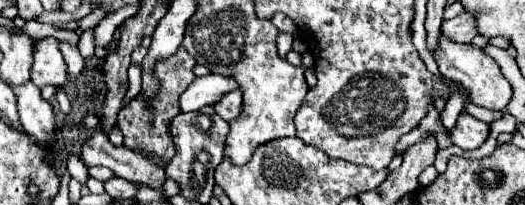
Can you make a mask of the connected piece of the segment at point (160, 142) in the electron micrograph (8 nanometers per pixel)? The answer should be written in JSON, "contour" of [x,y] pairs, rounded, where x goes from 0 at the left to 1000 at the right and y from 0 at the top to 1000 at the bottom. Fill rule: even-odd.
{"contour":[[[341,224],[341,244],[330,273],[314,293],[299,293],[295,302],[295,380],[303,400],[299,459],[291,459],[291,478],[276,478],[276,449],[265,449],[242,517],[230,527],[223,566],[223,624],[234,654],[234,702],[246,712],[250,732],[261,732],[265,751],[276,751],[276,771],[288,780],[291,800],[295,780],[318,790],[333,751],[333,712],[322,673],[322,595],[345,546],[341,468],[371,390],[368,322],[371,293],[360,273],[360,254],[349,224]]]}

